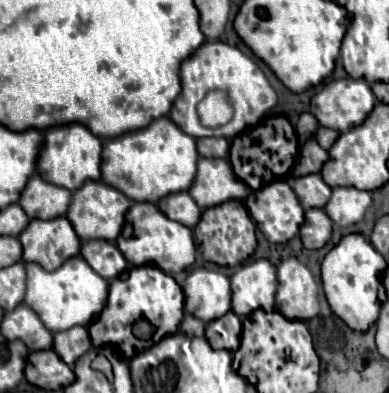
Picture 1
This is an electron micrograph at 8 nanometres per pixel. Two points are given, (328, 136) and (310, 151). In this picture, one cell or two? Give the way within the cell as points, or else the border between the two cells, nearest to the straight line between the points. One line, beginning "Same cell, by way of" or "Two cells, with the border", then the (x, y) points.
Two cells, with the border (315, 137), (317, 139), (317, 142), (321, 145), (321, 148), (324, 148), (326, 151), (328, 151)

